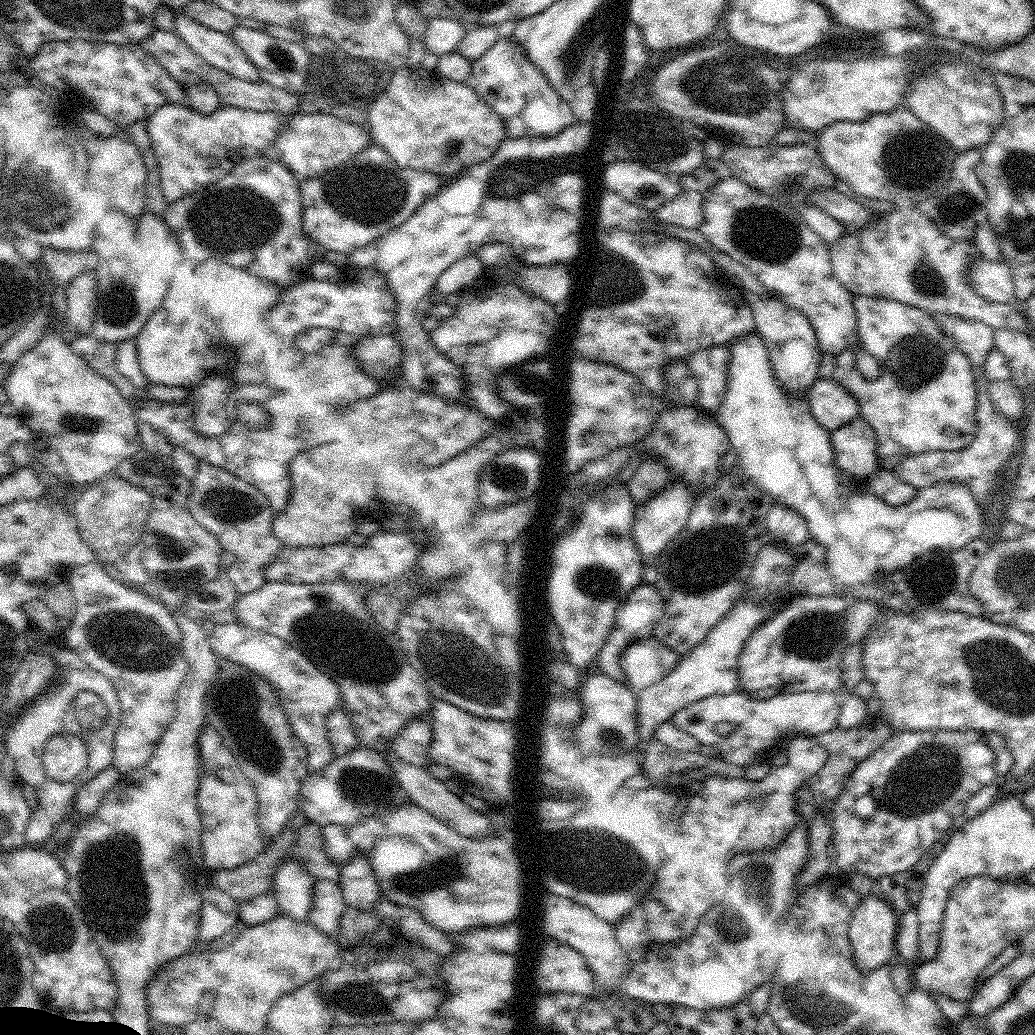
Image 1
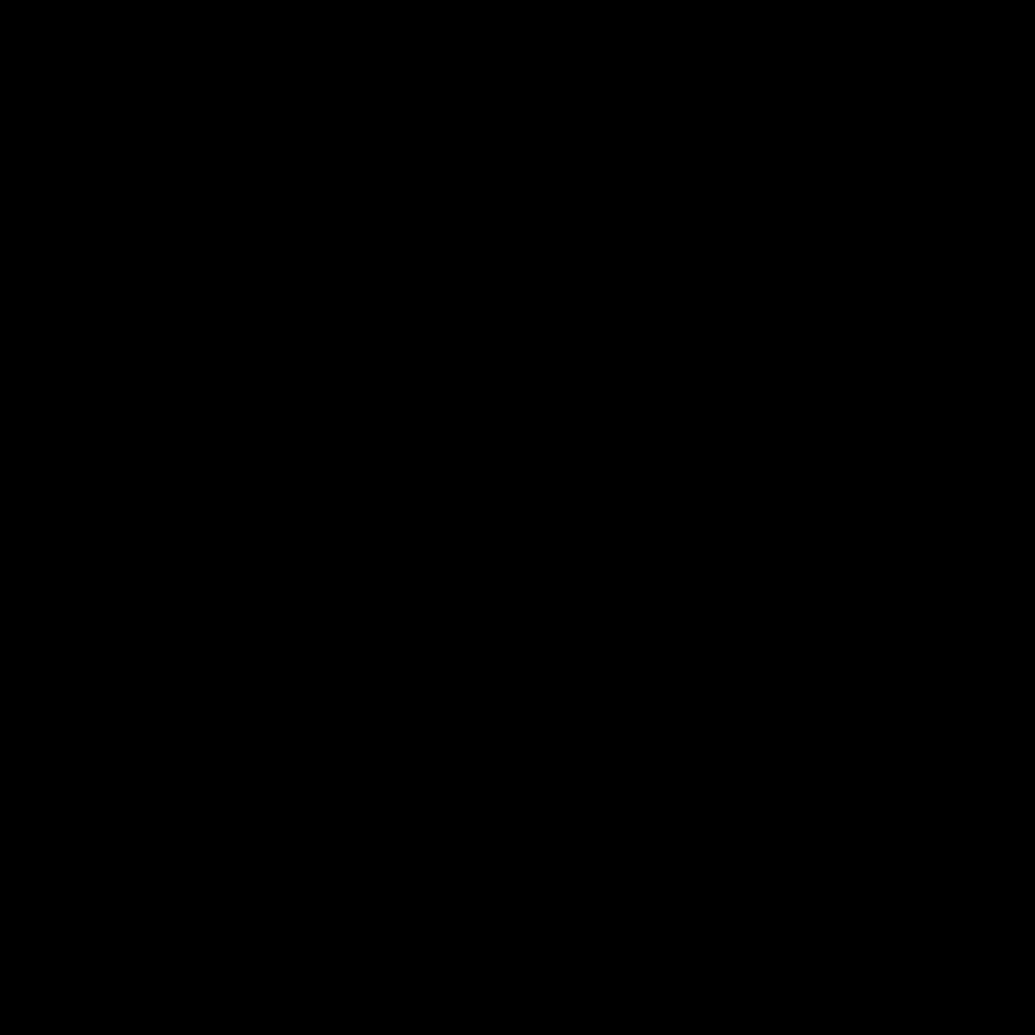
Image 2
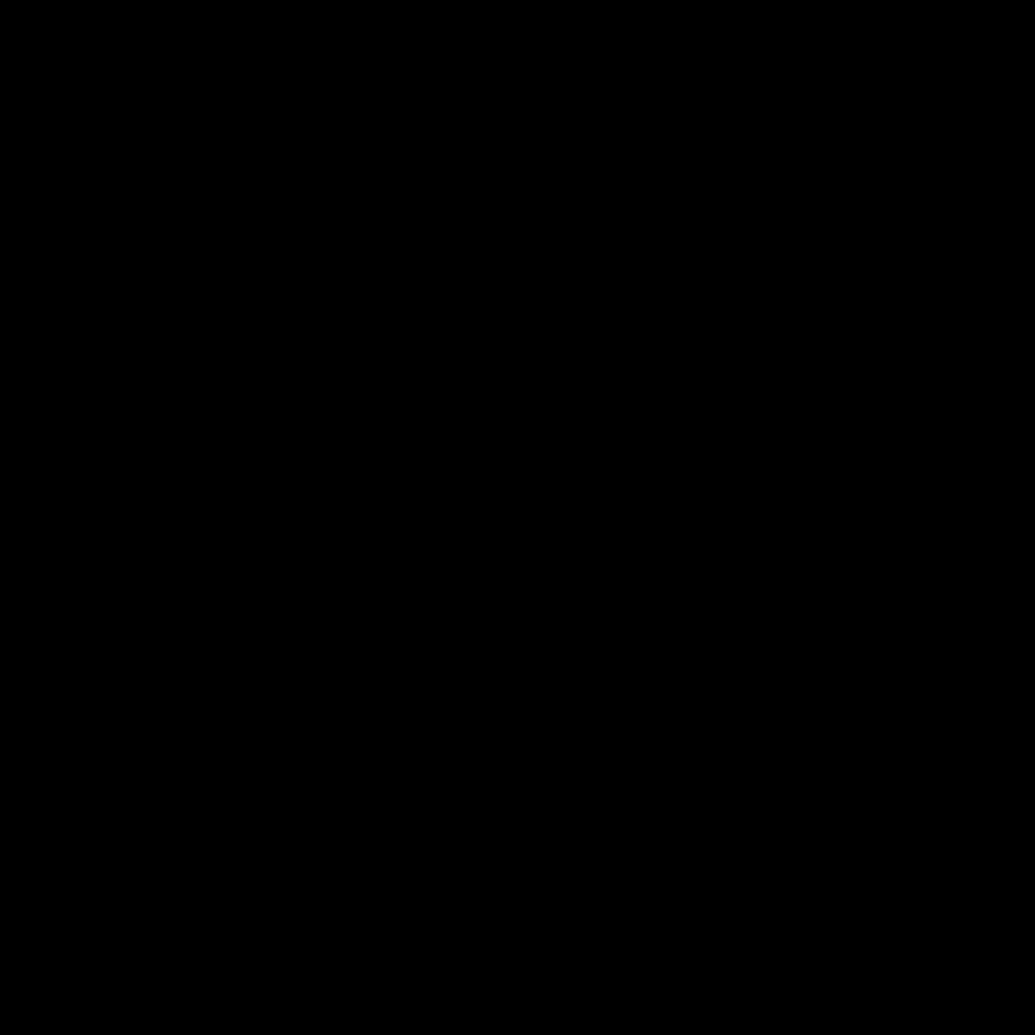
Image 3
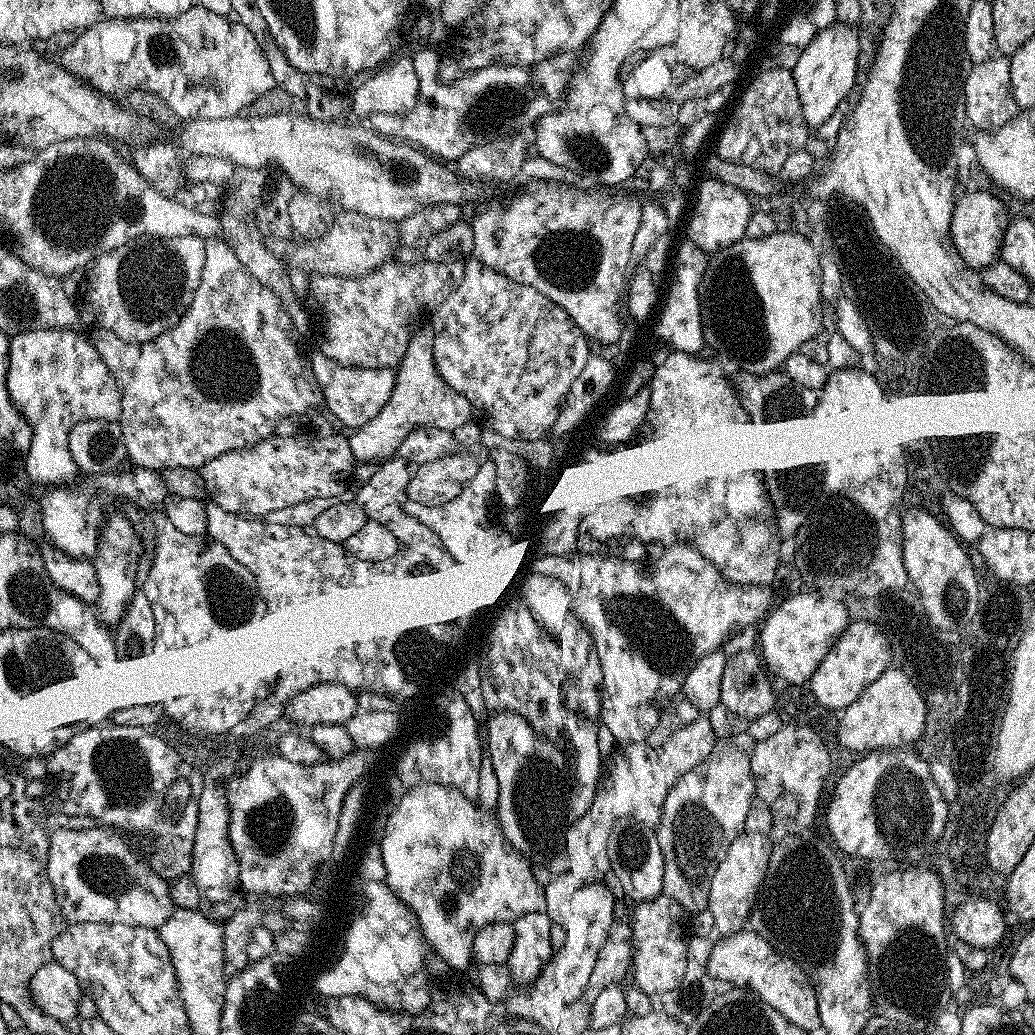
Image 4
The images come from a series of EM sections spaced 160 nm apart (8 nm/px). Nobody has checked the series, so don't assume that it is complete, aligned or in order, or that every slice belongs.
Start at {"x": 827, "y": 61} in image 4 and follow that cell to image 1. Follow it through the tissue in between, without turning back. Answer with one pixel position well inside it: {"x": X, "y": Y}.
{"x": 220, "y": 49}

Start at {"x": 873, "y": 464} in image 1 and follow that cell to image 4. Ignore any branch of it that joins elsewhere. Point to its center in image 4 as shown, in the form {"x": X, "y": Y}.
{"x": 494, "y": 945}

